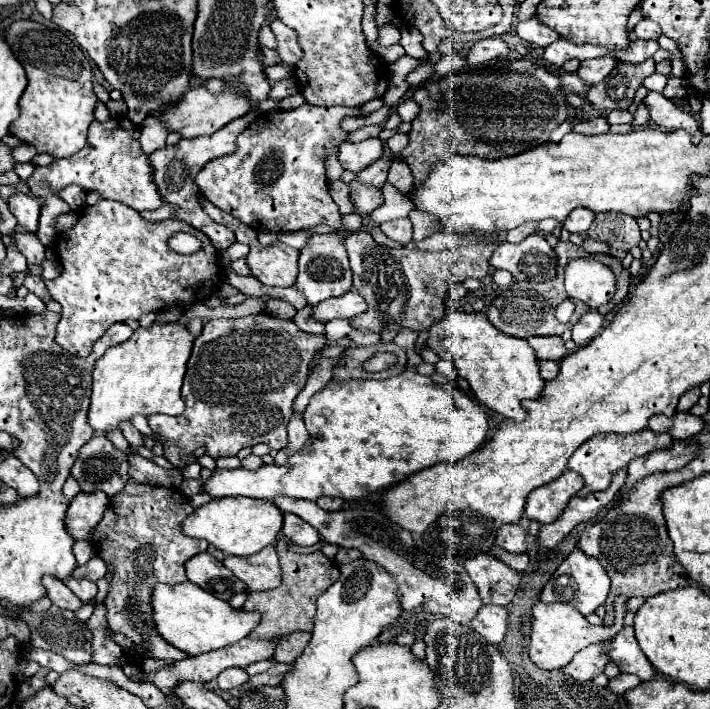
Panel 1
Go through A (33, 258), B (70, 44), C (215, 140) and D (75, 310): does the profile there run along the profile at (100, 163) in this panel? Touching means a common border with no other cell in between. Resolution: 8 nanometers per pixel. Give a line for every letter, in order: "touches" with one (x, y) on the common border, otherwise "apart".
A: touches (39, 239)
B: touches (78, 150)
C: touches (155, 181)
D: touches (121, 202)

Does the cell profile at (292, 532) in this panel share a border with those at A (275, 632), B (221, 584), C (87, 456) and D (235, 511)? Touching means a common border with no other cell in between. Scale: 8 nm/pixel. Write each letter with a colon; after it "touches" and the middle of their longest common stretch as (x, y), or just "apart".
A: touches (287, 538)
B: apart
C: apart
D: touches (282, 523)

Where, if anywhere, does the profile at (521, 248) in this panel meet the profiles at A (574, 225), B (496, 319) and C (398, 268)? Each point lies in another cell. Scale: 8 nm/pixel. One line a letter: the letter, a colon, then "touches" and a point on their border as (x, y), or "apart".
A: apart
B: touches (536, 282)
C: touches (491, 257)

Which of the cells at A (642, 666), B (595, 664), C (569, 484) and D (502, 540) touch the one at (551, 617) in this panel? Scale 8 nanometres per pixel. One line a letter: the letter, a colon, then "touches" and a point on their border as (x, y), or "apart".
A: touches (614, 634)
B: touches (583, 649)
C: apart
D: apart

